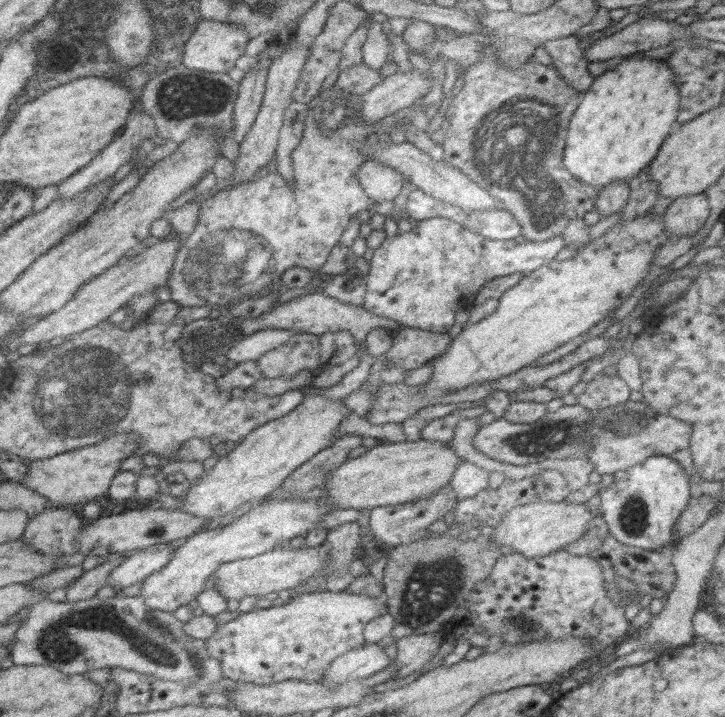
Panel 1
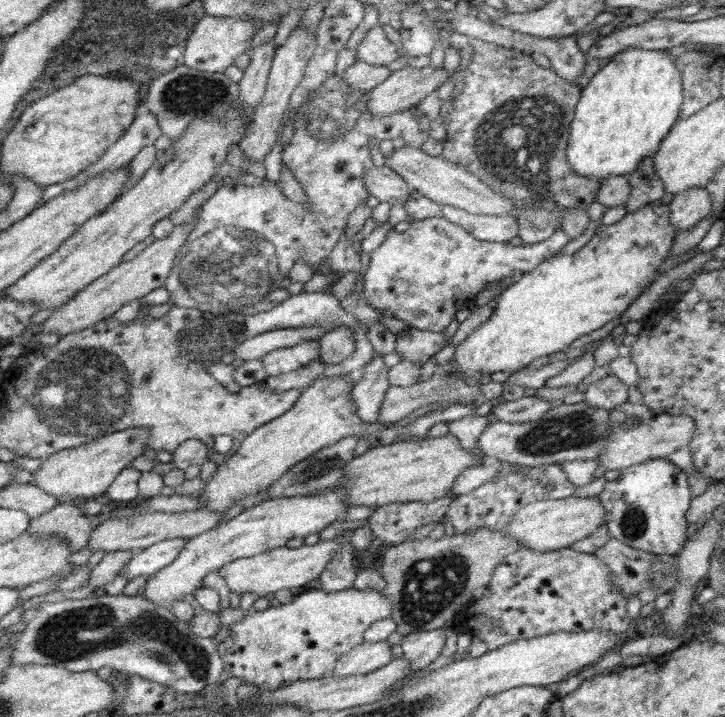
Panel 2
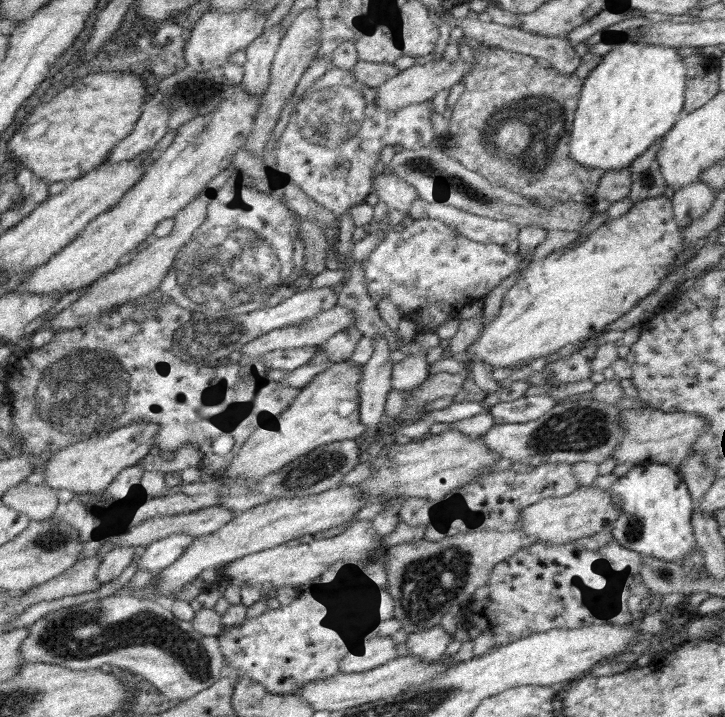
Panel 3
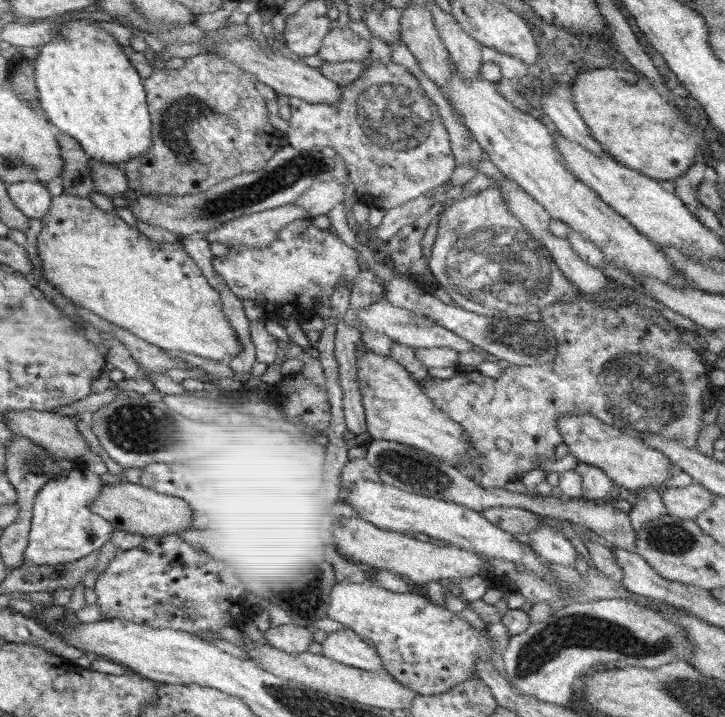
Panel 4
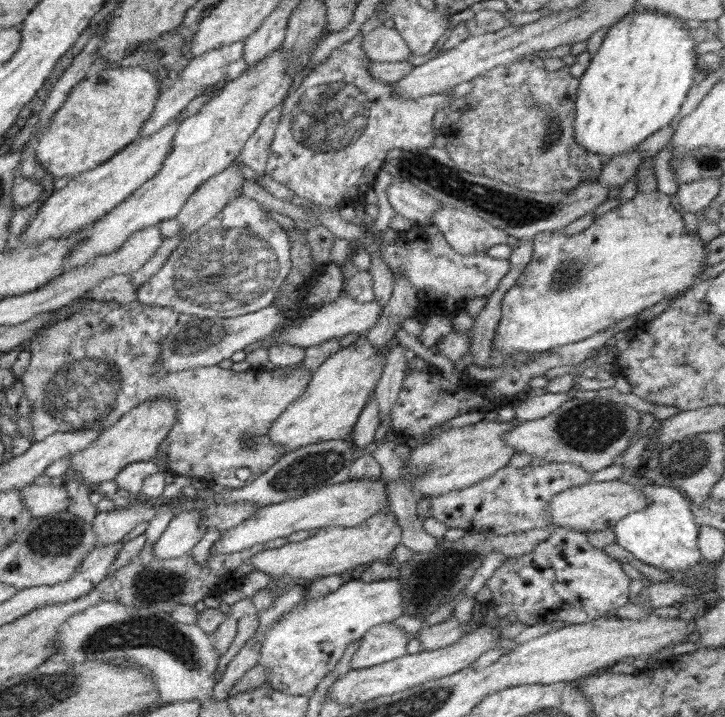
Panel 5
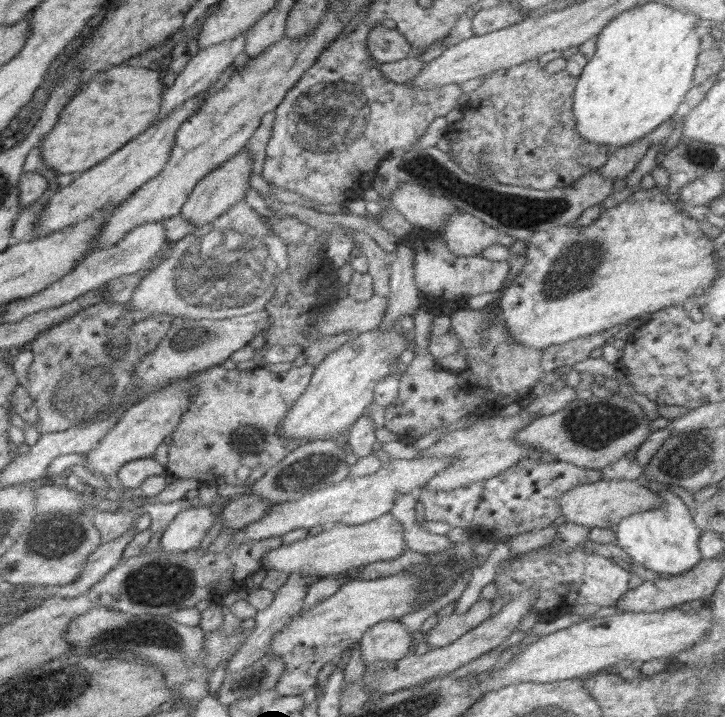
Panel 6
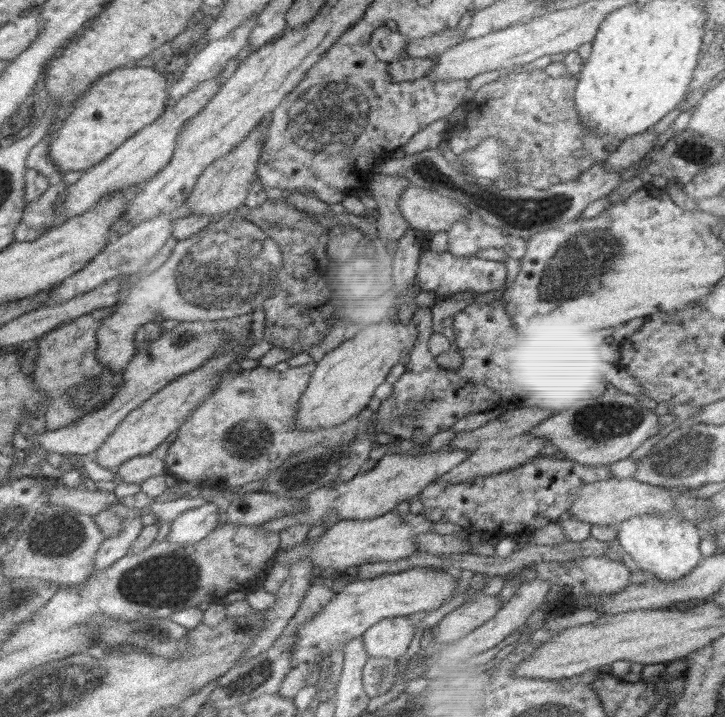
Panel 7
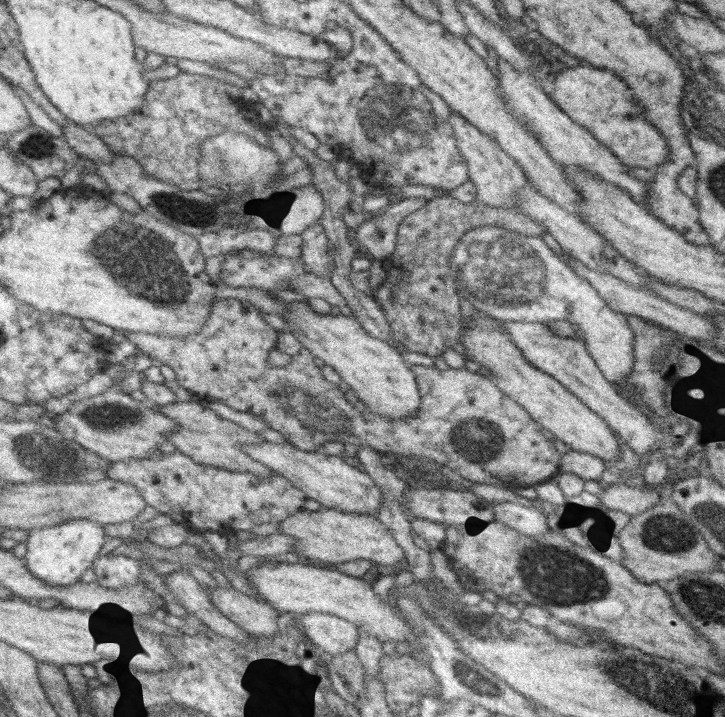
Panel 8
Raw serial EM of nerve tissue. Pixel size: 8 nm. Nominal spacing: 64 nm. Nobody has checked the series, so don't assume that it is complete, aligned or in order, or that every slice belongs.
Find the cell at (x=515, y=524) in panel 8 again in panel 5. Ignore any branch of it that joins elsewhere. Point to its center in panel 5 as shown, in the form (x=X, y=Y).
(x=180, y=538)

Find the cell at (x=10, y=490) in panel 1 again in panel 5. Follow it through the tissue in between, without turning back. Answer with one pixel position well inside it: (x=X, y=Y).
(x=42, y=500)

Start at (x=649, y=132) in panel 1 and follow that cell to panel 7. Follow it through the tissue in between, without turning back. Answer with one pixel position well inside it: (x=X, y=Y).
(x=642, y=61)

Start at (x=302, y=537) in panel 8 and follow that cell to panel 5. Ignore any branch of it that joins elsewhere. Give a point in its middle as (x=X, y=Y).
(x=331, y=552)

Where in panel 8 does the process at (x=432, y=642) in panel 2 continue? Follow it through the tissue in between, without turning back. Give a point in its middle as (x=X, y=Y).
(x=255, y=618)

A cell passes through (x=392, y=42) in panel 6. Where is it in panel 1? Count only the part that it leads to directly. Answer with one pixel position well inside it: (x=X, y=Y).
(x=377, y=53)

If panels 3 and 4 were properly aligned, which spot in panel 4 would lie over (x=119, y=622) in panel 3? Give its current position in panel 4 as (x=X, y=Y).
(x=605, y=622)

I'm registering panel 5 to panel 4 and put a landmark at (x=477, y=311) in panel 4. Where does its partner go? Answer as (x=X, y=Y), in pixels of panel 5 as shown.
(x=247, y=311)

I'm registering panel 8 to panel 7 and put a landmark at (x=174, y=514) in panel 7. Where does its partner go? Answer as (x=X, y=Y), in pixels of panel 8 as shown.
(x=550, y=514)

